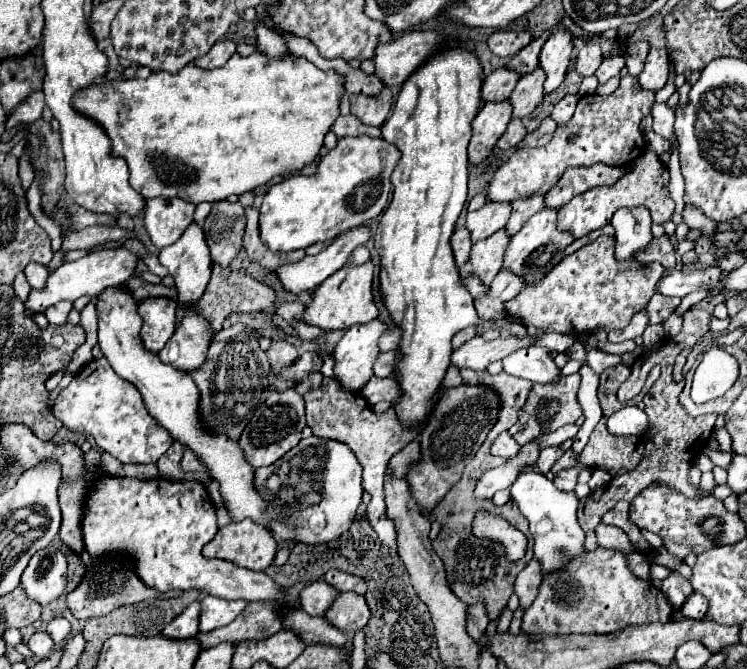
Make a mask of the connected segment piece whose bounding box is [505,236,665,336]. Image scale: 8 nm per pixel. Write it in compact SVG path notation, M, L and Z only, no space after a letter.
M601 236L581 250L565 256L541 282L525 286L513 300L507 302L507 314L521 318L525 326L549 328L549 332L585 336L597 328L605 332L625 328L633 314L646 307L655 294L657 280L665 268L657 262L639 266L635 260L619 262L613 254L615 240Z

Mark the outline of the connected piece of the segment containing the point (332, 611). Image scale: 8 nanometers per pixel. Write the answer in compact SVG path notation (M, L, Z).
M351 592L339 594L331 608L325 612L327 622L333 624L337 630L345 632L347 636L353 636L355 630L363 628L369 622L369 616L371 612L365 604L365 598L353 596Z

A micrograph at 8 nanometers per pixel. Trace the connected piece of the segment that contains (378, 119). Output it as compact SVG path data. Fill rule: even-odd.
M383 88L377 96L351 96L351 114L361 118L367 126L381 126L391 110L393 92L391 88Z

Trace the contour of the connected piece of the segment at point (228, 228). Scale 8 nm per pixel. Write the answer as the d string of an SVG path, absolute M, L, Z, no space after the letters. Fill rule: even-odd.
M215 202L205 220L205 240L215 264L229 266L239 254L245 234L245 210L239 202Z

